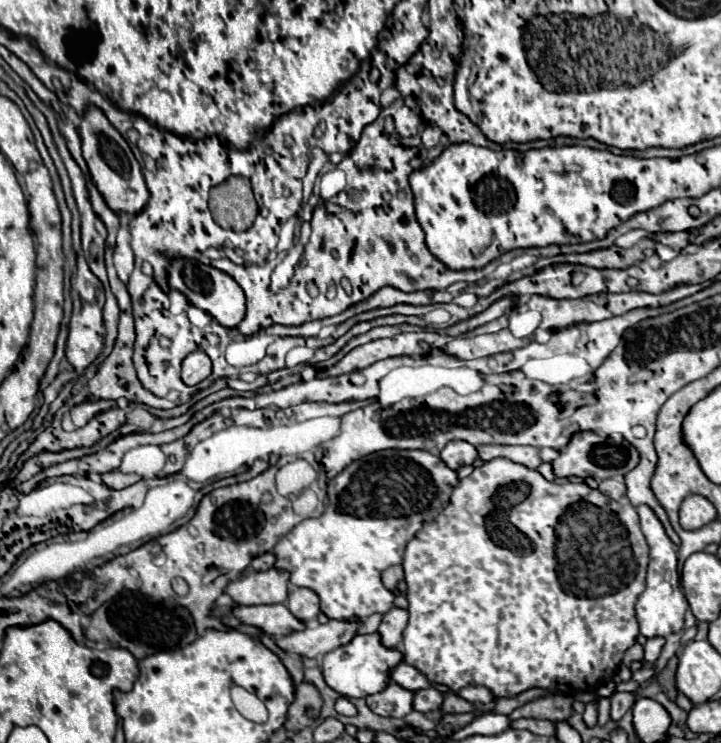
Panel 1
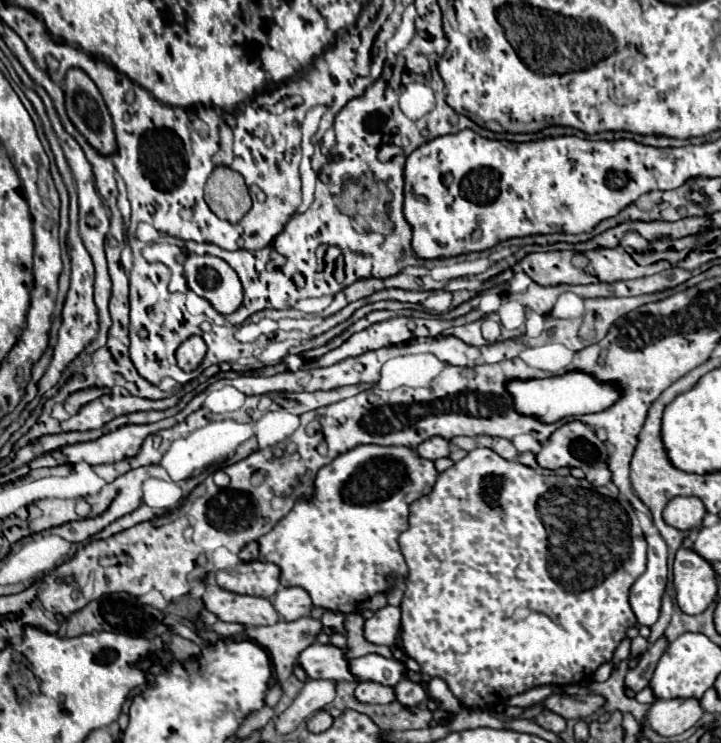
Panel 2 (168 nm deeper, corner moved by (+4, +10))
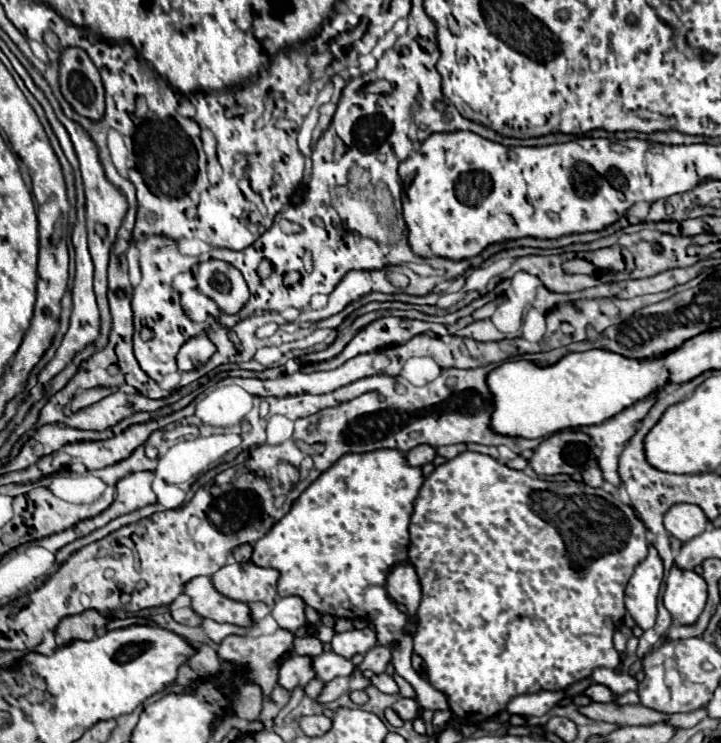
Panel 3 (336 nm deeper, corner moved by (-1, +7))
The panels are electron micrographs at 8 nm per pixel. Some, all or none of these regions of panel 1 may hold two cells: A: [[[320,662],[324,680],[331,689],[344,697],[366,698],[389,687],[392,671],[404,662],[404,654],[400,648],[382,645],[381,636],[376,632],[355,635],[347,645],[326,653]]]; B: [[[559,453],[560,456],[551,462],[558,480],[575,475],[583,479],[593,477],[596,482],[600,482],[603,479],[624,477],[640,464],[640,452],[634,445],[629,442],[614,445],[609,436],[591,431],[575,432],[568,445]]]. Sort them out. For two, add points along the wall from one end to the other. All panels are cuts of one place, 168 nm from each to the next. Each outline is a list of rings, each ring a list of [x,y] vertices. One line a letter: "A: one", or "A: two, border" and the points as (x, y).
A: one
B: one

